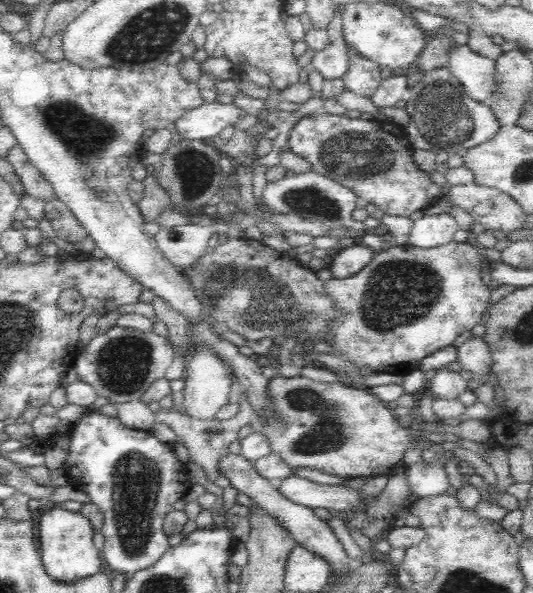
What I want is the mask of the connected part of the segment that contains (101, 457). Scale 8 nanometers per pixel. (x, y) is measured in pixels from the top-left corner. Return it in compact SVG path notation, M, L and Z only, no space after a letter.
M90 408L86 411L78 420L74 422L68 422L66 420L60 420L58 428L56 429L56 434L54 436L50 436L50 438L38 439L35 436L35 442L39 440L43 440L46 443L46 447L50 448L54 444L57 444L60 440L60 436L63 436L68 441L68 457L66 457L66 462L64 462L62 468L65 469L67 482L70 485L77 486L80 490L83 490L88 496L91 498L91 503L95 504L104 517L104 524L102 526L101 533L104 535L104 545L102 548L102 555L104 556L104 560L108 562L108 571L118 570L118 572L122 572L123 574L130 576L135 572L144 570L146 567L151 567L160 556L167 551L167 548L170 547L168 544L168 537L164 530L162 529L162 524L164 517L168 512L174 510L172 506L174 506L174 502L178 502L178 500L183 499L190 490L191 483L188 481L188 468L187 465L182 463L176 454L173 452L173 446L169 444L164 444L161 442L155 435L150 433L149 431L140 431L139 429L131 429L122 424L122 421L118 417L107 416L100 411L95 410L94 408Z

